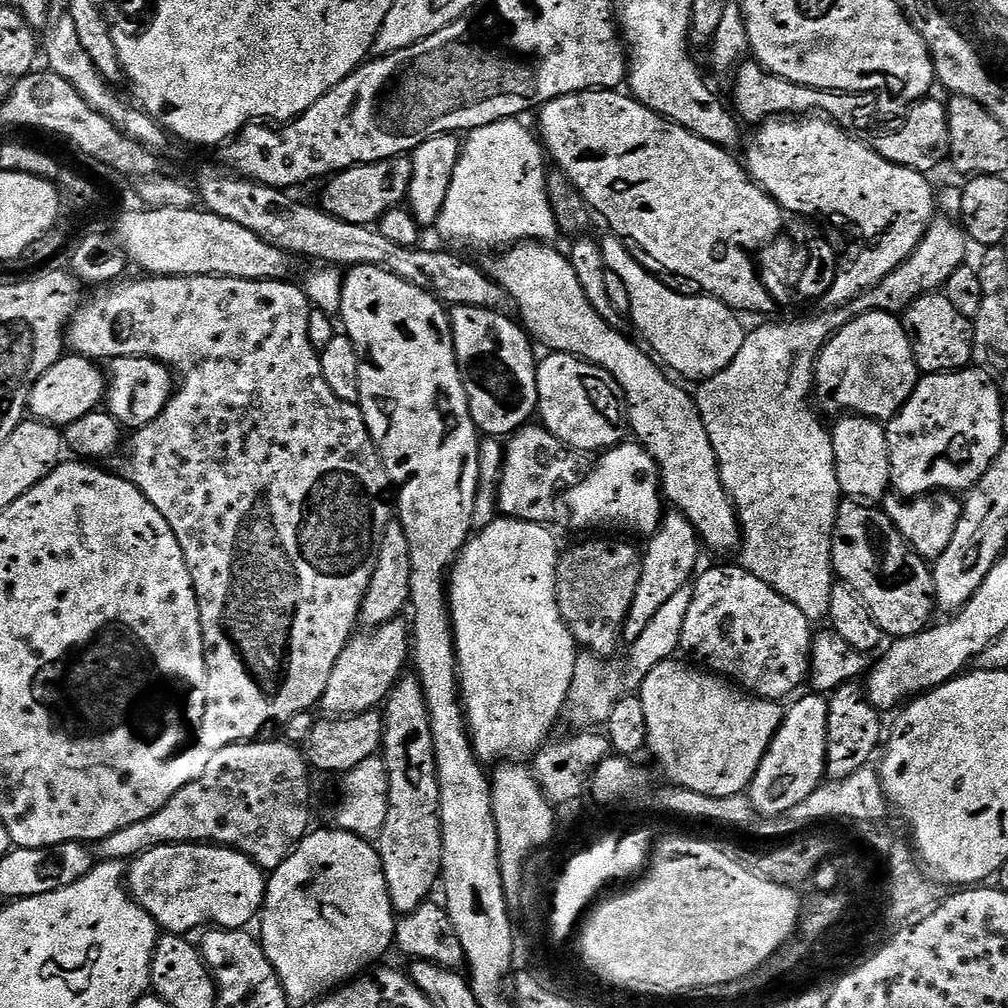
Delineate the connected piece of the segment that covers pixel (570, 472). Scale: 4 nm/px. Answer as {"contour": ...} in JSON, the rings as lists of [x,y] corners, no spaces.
{"contour":[[[525,426],[515,433],[507,441],[504,448],[504,468],[501,470],[499,487],[496,490],[498,512],[501,517],[514,520],[526,520],[529,522],[547,525],[548,520],[556,516],[556,495],[563,493],[569,486],[577,483],[576,464],[571,460],[569,449],[561,444],[555,436],[548,433],[543,426]]]}

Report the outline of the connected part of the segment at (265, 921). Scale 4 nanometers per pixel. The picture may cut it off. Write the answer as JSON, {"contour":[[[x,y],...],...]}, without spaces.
{"contour":[[[335,826],[324,828],[321,832],[312,830],[296,845],[295,850],[284,859],[282,866],[278,866],[267,877],[268,889],[264,891],[264,907],[258,917],[258,925],[260,924],[258,939],[264,946],[264,956],[271,962],[278,974],[280,984],[284,988],[284,993],[288,996],[289,1005],[304,1004],[307,1000],[315,1002],[320,997],[328,995],[329,992],[341,987],[345,982],[351,981],[365,970],[371,969],[373,965],[380,962],[375,962],[375,960],[382,959],[387,954],[388,947],[390,949],[393,947],[396,938],[398,916],[390,902],[390,894],[386,886],[382,862],[380,861],[380,853],[373,845],[371,848],[368,844],[371,843],[365,837],[355,836],[353,832],[341,832]]]}

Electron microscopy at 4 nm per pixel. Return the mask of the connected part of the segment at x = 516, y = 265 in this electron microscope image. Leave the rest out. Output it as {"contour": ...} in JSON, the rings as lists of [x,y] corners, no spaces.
{"contour":[[[525,240],[511,245],[503,253],[501,260],[487,265],[486,271],[495,280],[497,286],[508,295],[509,301],[520,311],[519,319],[529,337],[537,345],[545,344],[545,349],[554,352],[569,352],[572,356],[579,356],[588,360],[594,366],[606,370],[618,382],[624,397],[625,415],[629,426],[635,434],[633,436],[647,449],[654,458],[660,472],[660,487],[663,497],[673,503],[677,511],[683,513],[691,522],[697,537],[702,541],[705,549],[713,548],[716,552],[728,552],[741,543],[739,517],[732,500],[721,484],[720,467],[717,466],[717,455],[710,445],[709,434],[706,433],[702,422],[701,412],[697,399],[688,390],[676,388],[667,381],[662,368],[655,359],[646,356],[632,341],[627,340],[619,331],[619,327],[610,325],[602,319],[590,306],[590,298],[582,294],[582,285],[578,282],[578,274],[574,274],[574,266],[567,255],[564,256],[558,249],[552,248],[551,243]]]}

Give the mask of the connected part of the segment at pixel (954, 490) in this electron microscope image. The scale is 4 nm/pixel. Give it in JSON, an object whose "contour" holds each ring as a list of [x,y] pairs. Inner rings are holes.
{"contour":[[[980,370],[937,372],[917,379],[916,389],[902,405],[900,413],[886,424],[892,471],[890,484],[895,495],[900,498],[917,498],[937,490],[947,494],[964,494],[977,484],[1006,443],[1003,430],[1005,401],[1000,395],[1001,389]]]}

